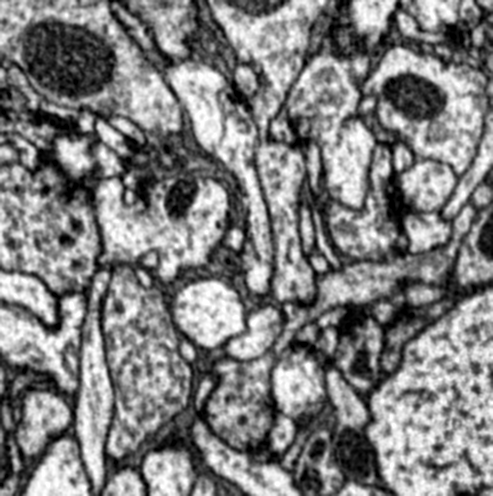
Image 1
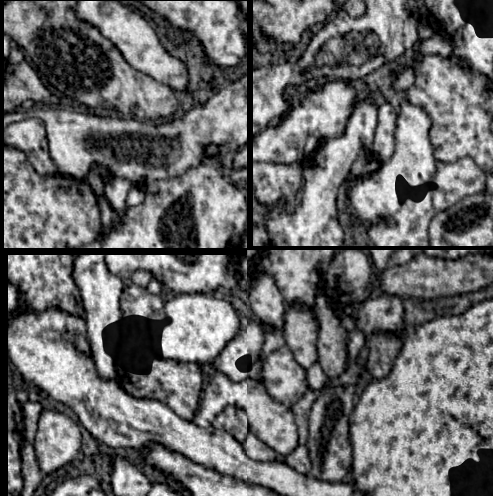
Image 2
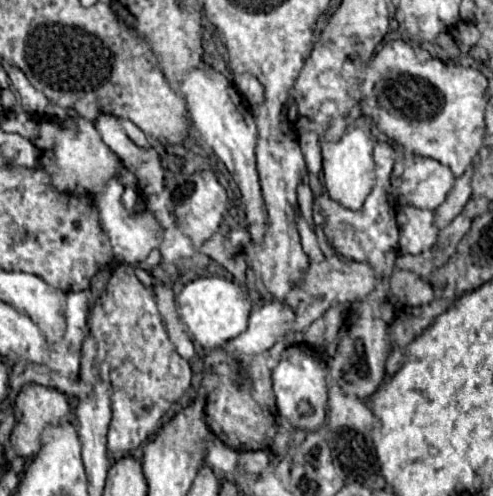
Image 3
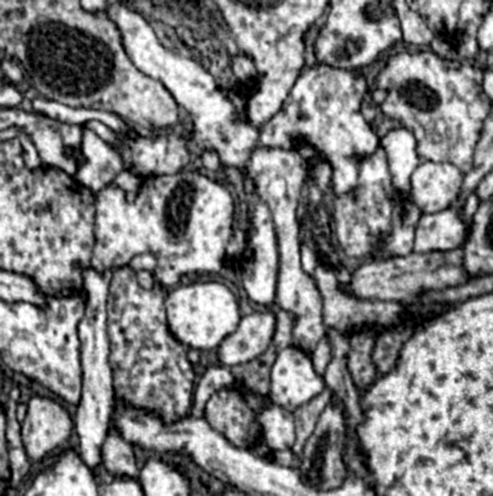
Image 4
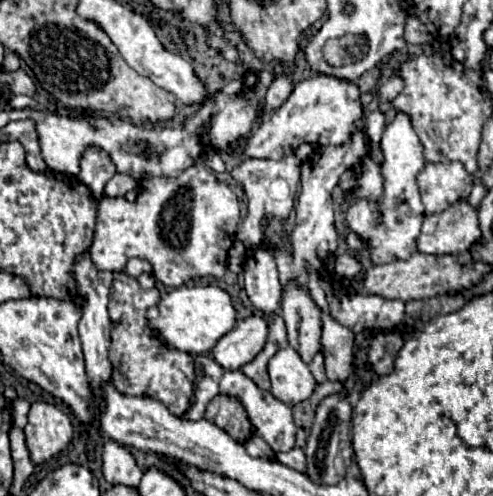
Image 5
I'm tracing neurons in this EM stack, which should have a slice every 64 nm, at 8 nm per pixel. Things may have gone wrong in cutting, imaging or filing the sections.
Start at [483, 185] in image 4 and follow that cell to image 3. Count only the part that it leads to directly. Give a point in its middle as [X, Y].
[476, 207]

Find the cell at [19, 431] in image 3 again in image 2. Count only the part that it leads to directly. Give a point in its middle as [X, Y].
[58, 443]

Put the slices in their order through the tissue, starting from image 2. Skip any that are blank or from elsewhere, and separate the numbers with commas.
2, 5, 4, 1, 3

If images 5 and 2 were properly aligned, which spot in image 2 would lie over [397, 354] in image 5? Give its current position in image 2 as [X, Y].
[397, 355]

